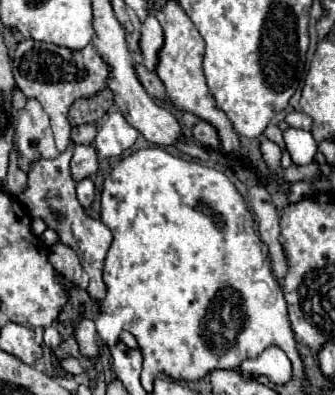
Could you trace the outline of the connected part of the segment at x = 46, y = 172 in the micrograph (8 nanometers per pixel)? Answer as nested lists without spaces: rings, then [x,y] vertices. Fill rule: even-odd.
[[[71,142],[69,148],[53,160],[33,162],[33,166],[29,166],[29,172],[27,172],[27,188],[21,192],[19,200],[29,216],[41,218],[47,224],[47,228],[51,228],[59,236],[61,244],[77,252],[79,262],[89,276],[89,286],[87,286],[89,296],[93,300],[103,300],[105,298],[103,260],[105,260],[105,254],[107,254],[107,248],[113,236],[111,236],[111,230],[101,220],[91,218],[77,200],[75,180],[71,178],[71,172],[69,172],[69,160],[73,154],[73,146],[75,144]]]

